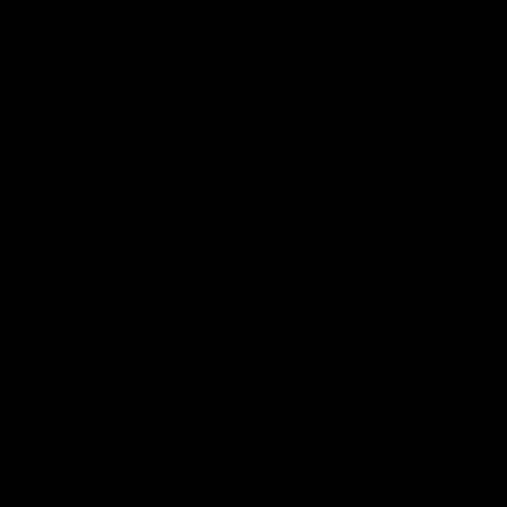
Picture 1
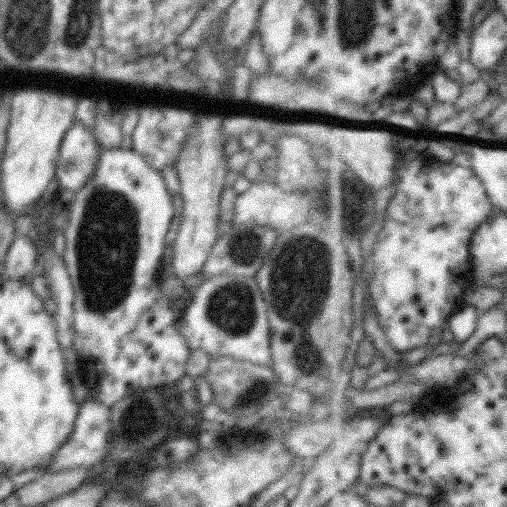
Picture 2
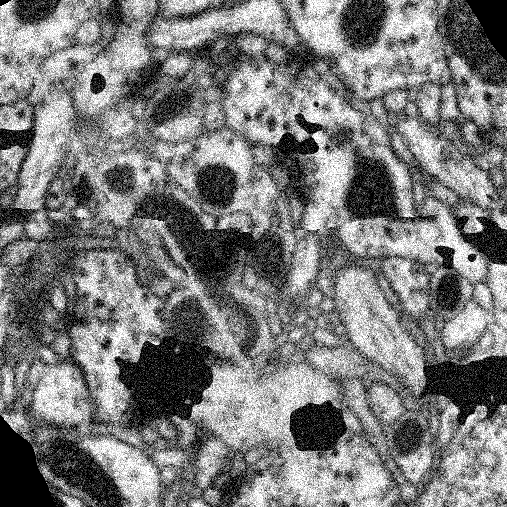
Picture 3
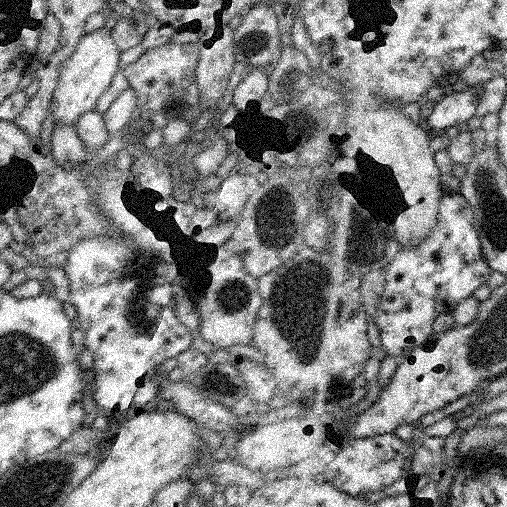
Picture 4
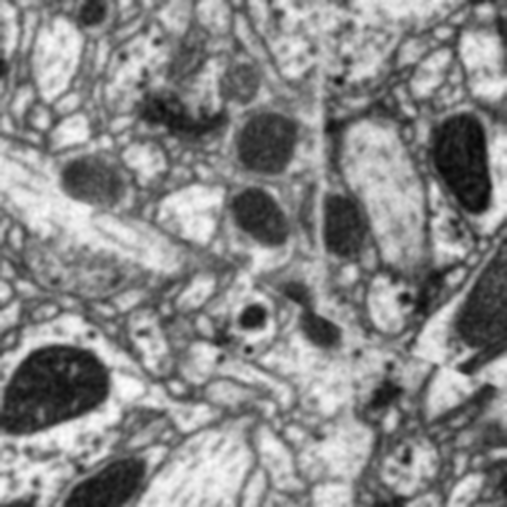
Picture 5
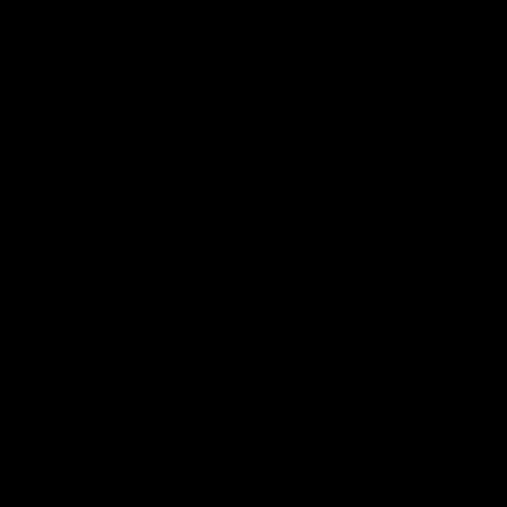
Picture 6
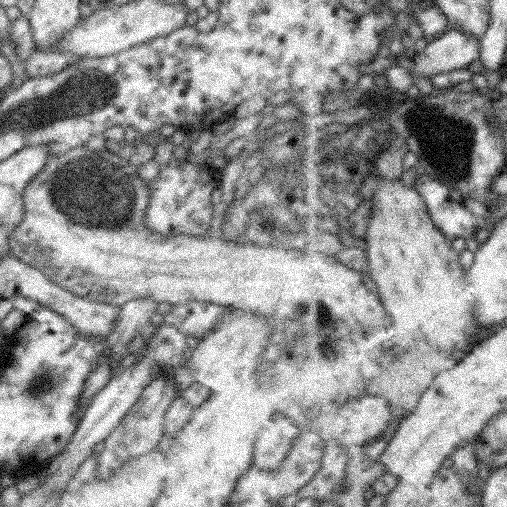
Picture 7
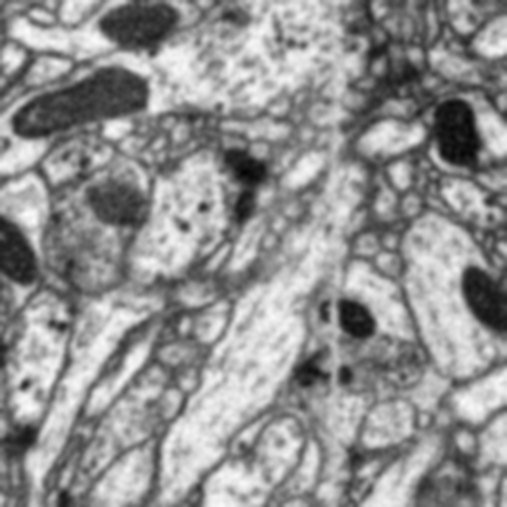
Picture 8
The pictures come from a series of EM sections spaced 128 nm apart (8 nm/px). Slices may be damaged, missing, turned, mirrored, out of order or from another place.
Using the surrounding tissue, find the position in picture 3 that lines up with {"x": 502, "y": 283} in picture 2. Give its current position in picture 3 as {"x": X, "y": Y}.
{"x": 34, "y": 337}

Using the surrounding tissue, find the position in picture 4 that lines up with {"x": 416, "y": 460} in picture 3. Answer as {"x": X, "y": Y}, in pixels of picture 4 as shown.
{"x": 264, "y": 19}

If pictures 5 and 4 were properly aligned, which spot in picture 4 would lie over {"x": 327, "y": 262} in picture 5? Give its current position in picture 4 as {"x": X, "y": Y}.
{"x": 345, "y": 265}

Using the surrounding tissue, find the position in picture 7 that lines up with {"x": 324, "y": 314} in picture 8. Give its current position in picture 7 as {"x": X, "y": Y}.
{"x": 302, "y": 312}

